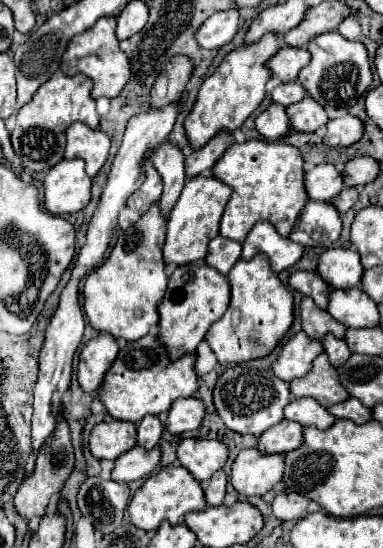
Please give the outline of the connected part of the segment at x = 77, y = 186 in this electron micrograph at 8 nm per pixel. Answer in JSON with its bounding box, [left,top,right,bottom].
[44,161,90,215]

